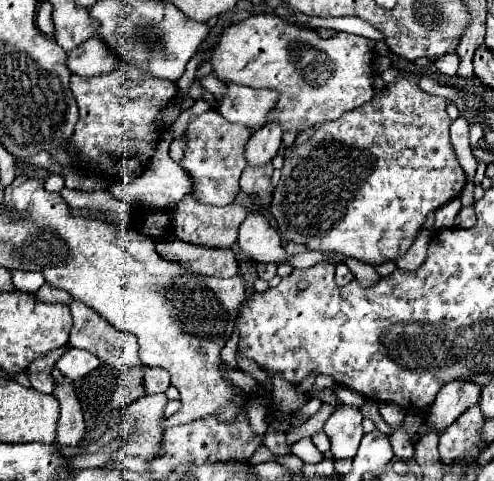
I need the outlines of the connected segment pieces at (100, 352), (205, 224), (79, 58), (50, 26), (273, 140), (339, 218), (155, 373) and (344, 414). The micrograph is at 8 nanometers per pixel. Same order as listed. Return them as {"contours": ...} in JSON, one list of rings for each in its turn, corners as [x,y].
{"contours":[[[[74,300],[70,304],[70,312],[74,318],[72,324],[72,332],[70,332],[70,344],[76,348],[84,348],[90,352],[96,352],[96,356],[100,356],[100,360],[108,366],[114,366],[118,370],[130,370],[134,366],[140,366],[140,358],[138,358],[138,344],[136,344],[136,336],[122,332],[118,328],[112,328],[112,324],[104,322],[104,318],[96,312],[92,312],[86,304],[80,304],[78,300]]],[[[186,194],[174,208],[172,208],[172,232],[176,238],[192,244],[202,246],[216,246],[216,248],[232,248],[238,236],[238,226],[244,222],[246,208],[240,202],[232,202],[228,206],[212,206],[202,204],[196,196]]],[[[94,36],[80,44],[78,48],[70,50],[66,62],[68,70],[78,76],[96,76],[118,68],[116,60],[108,56],[108,48],[104,48],[104,44],[100,44],[100,40],[96,40]]],[[[44,2],[38,10],[38,16],[36,16],[36,24],[38,28],[46,34],[46,36],[54,36],[54,20],[52,20],[52,4],[50,2]]],[[[268,122],[264,128],[256,130],[246,148],[246,160],[250,166],[260,166],[270,162],[282,144],[282,128],[276,122]]],[[[396,78],[394,82],[384,86],[380,98],[372,98],[368,104],[362,104],[360,108],[354,108],[352,112],[346,112],[338,120],[316,124],[314,128],[308,128],[308,132],[298,134],[296,142],[284,150],[282,178],[280,178],[280,182],[274,190],[274,196],[272,196],[270,212],[276,218],[276,226],[278,226],[280,236],[288,242],[306,244],[310,250],[342,252],[344,256],[362,260],[366,264],[380,264],[380,262],[386,262],[386,260],[396,260],[396,256],[400,252],[404,252],[404,248],[408,248],[408,244],[412,244],[412,240],[416,238],[416,232],[422,228],[422,224],[426,220],[426,214],[430,210],[440,208],[448,200],[456,198],[466,184],[466,174],[464,174],[462,166],[458,164],[454,148],[450,144],[450,134],[448,134],[450,124],[452,124],[452,120],[446,112],[446,100],[444,98],[432,96],[432,94],[420,90],[418,82],[414,82],[410,78]]],[[[146,368],[144,386],[146,386],[146,392],[150,394],[166,392],[166,388],[170,386],[170,372],[164,368]]],[[[340,406],[326,420],[324,432],[330,438],[330,450],[336,460],[354,458],[364,436],[362,432],[362,414],[354,406]]]]}

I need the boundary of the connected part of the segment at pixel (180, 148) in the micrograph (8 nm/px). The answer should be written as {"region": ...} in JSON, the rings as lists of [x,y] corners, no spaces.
{"region":[[[186,136],[174,138],[174,140],[172,140],[172,146],[170,146],[170,156],[172,156],[172,160],[182,162],[182,158],[184,158],[184,148],[186,148]]]}

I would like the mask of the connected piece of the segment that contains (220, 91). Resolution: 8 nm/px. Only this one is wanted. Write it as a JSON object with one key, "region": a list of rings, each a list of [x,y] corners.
{"region":[[[208,74],[208,76],[202,78],[200,82],[202,82],[202,86],[204,86],[208,92],[214,94],[216,100],[220,100],[220,98],[226,94],[226,90],[228,90],[228,88],[218,80],[218,78],[214,78],[214,74]]]}

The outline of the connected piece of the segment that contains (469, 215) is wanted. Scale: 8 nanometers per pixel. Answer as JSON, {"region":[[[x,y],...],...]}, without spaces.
{"region":[[[464,206],[458,216],[456,216],[456,226],[460,228],[470,228],[476,224],[476,216],[474,216],[474,208],[472,206]]]}

